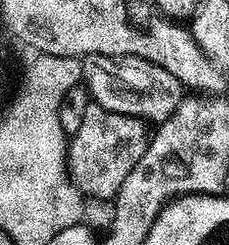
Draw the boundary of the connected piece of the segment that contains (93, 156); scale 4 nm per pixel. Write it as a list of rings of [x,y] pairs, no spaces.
[[[91,102],[84,112],[81,126],[70,137],[67,146],[67,173],[71,175],[71,180],[84,197],[91,199],[92,196],[95,200],[114,201],[115,196],[121,190],[121,182],[129,178],[129,170],[133,170],[133,166],[141,162],[141,154],[145,154],[148,139],[149,128],[144,121],[129,114],[117,114],[113,110],[105,110],[99,104]]]

